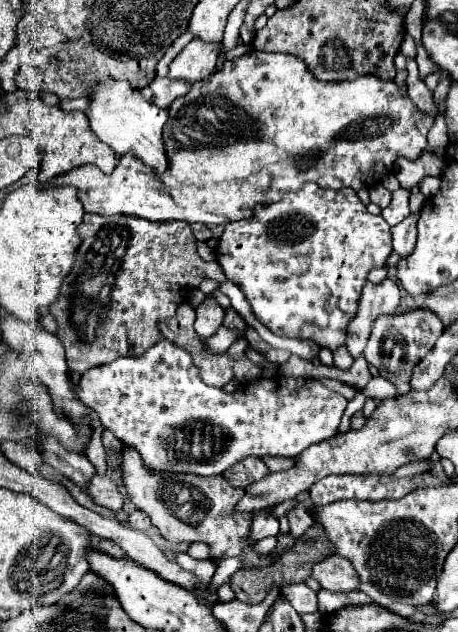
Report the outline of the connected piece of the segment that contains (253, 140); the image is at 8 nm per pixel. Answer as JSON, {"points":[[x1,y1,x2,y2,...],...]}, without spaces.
{"points":[[253,52,235,60,227,60,225,68,207,80,195,82,191,90,175,98,169,106,169,122,165,124,165,154,169,154,169,170,157,174,133,154,121,156,113,174,103,174,97,166,81,166,63,176,49,180,45,186,73,186,85,212,113,216,127,214,153,222,185,220,207,226,229,224,233,220,251,218,257,204,269,192,299,190,305,182,317,182,321,188,371,188,391,172,393,162,403,156,417,160,427,148,427,132,433,116,421,112,407,96,399,92,393,80,381,80,373,74,351,82,323,82,291,54]]}

